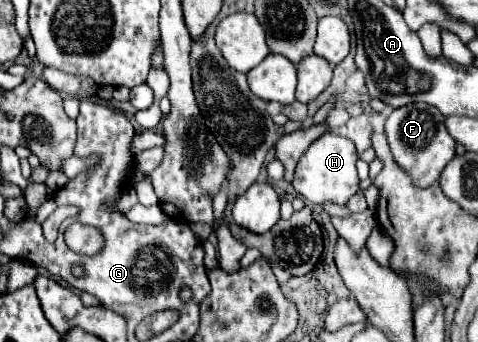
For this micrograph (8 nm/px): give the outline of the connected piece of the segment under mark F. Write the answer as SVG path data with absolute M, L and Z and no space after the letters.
M405 105L391 111L385 121L385 133L393 151L395 161L413 177L415 185L429 187L437 183L445 165L455 157L455 141L445 127L445 117L433 105Z

